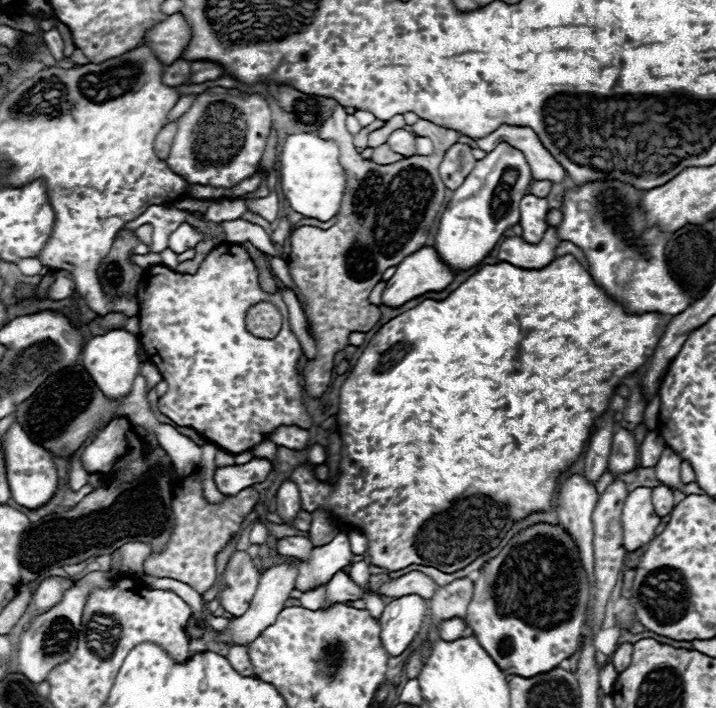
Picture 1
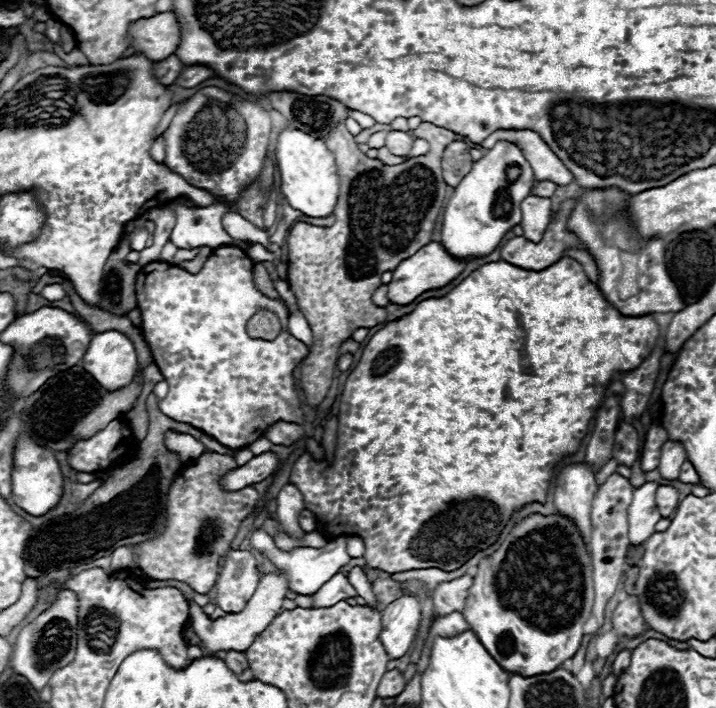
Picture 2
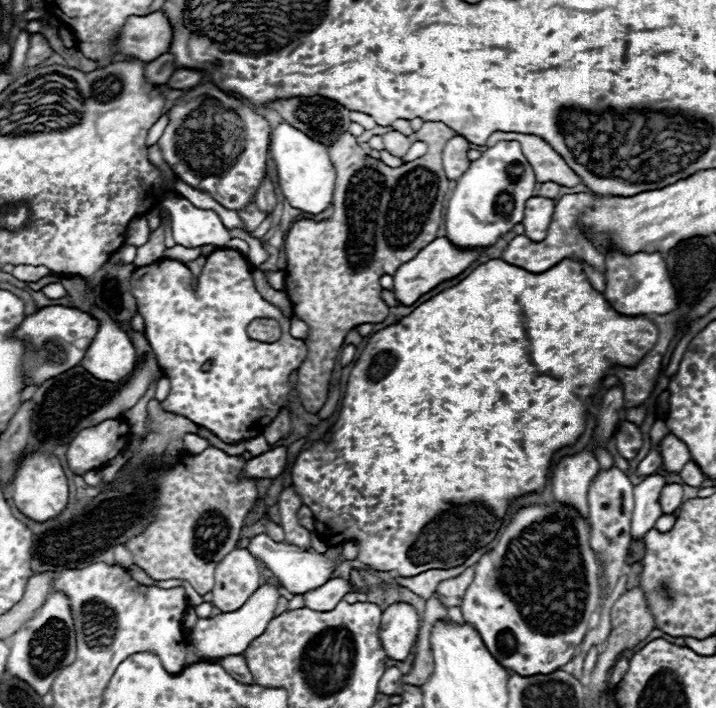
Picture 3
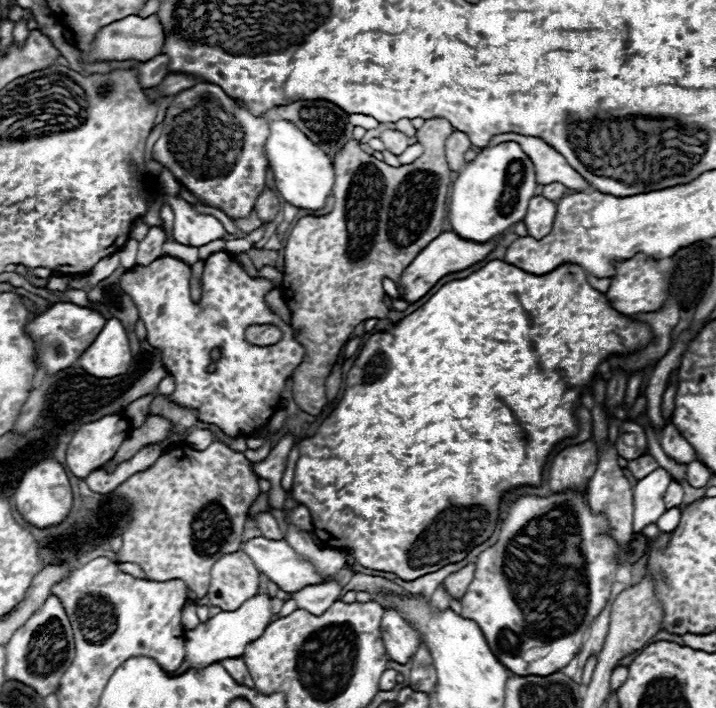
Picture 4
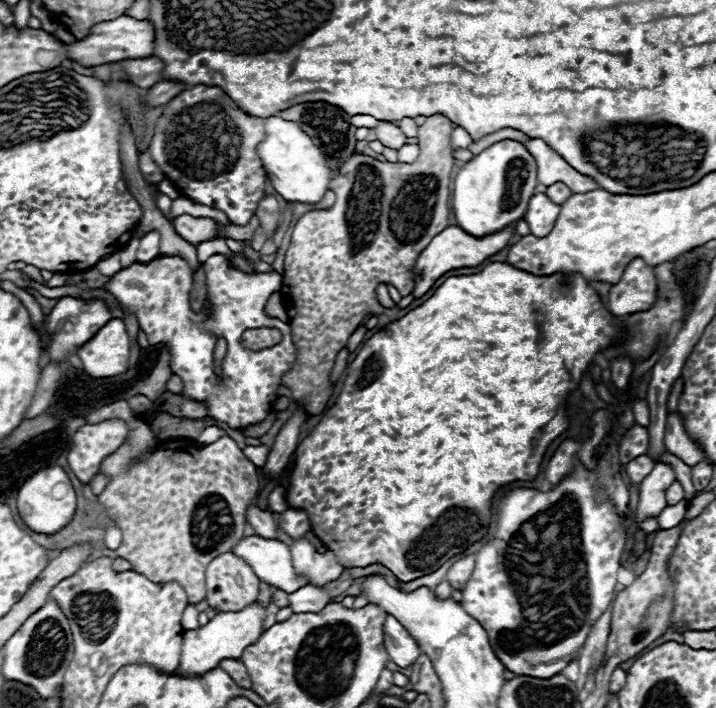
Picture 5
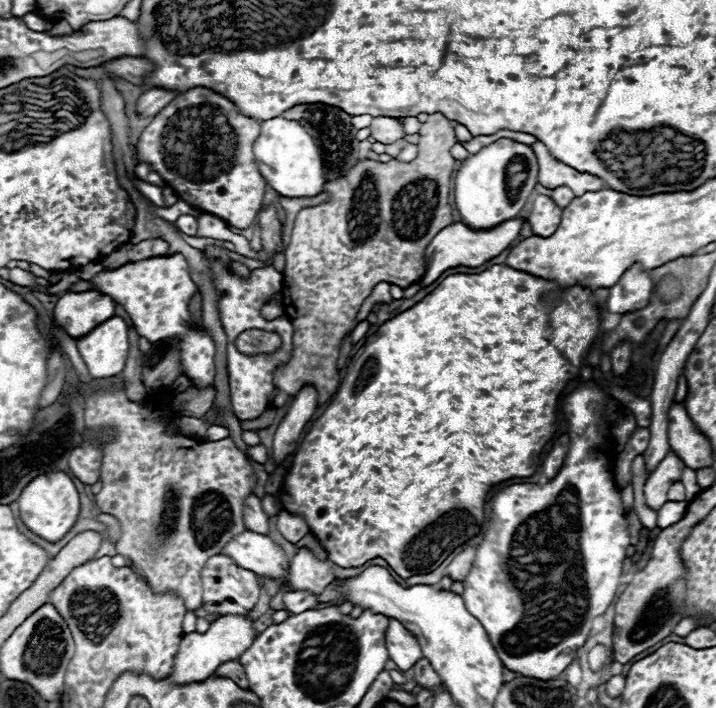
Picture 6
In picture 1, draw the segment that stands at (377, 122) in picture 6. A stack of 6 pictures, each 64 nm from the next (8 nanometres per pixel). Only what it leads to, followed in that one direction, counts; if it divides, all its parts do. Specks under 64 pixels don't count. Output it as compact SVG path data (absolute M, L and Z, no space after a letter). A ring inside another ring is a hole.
M404 128L394 130L388 138L388 146L392 146L392 150L396 150L398 154L402 154L404 158L408 156L416 156L416 136Z

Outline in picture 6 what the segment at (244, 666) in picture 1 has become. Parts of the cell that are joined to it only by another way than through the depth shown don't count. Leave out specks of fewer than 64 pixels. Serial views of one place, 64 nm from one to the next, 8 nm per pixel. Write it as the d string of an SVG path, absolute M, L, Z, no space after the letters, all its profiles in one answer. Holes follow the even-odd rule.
M232 660L232 662L224 662L224 664L220 664L218 666L218 670L216 670L220 676L226 676L226 678L230 678L230 680L234 680L240 688L244 688L244 690L248 690L248 680L246 680L246 672L244 672L244 666L238 662L238 660Z

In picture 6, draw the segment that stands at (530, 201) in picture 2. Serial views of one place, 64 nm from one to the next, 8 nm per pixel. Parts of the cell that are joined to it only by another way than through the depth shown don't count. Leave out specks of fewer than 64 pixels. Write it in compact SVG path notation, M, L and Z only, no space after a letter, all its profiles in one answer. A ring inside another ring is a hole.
M538 194L534 204L532 204L530 214L526 216L526 220L532 226L532 232L536 236L546 238L546 236L552 236L554 230L558 228L560 216L562 216L562 210L552 202L550 196Z

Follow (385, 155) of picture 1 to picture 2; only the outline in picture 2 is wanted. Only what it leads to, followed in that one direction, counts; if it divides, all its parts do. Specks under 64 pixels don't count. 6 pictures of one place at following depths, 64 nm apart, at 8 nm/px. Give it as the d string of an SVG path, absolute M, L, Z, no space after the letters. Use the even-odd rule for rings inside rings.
M382 146L382 148L378 148L378 156L376 156L376 160L380 160L382 164L388 164L388 166L394 166L394 164L404 162L406 158L402 158L402 156L394 156L394 154L390 154L390 150L388 150L386 146Z

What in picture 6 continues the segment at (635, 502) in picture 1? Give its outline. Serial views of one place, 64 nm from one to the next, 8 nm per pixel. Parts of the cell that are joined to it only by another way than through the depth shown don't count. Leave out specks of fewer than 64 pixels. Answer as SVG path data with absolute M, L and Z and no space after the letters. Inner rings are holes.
M670 450L668 456L656 466L656 470L648 476L646 484L644 484L644 498L646 498L646 506L652 510L660 510L668 500L668 488L672 486L672 482L680 480L680 472L682 472L684 462Z

